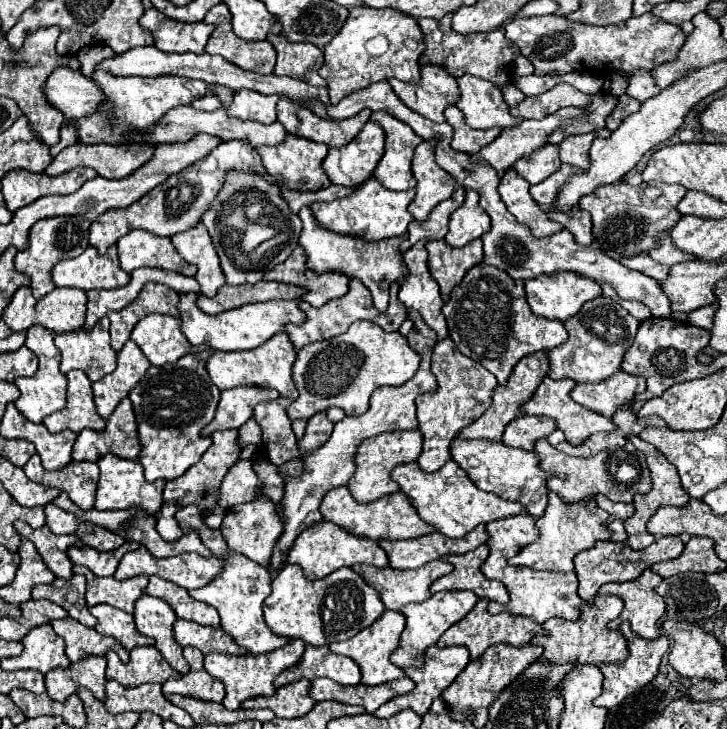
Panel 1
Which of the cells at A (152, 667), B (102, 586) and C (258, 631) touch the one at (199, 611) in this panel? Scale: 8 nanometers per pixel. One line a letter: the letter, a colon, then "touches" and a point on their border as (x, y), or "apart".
A: apart
B: touches (146, 584)
C: touches (206, 604)

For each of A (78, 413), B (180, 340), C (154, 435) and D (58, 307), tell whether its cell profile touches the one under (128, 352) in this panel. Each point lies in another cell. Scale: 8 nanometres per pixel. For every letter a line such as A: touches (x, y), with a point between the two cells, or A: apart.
A: touches (94, 403)
B: touches (141, 351)
C: touches (138, 381)
D: apart

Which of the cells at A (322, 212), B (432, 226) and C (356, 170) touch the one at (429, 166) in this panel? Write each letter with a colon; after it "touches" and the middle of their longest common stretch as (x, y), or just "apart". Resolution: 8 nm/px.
A: touches (410, 203)
B: touches (434, 206)
C: apart

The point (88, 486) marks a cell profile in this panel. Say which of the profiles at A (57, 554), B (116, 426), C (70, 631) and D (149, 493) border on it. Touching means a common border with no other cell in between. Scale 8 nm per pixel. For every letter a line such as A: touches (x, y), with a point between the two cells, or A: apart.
A: apart
B: touches (84, 460)
C: apart
D: touches (96, 484)

